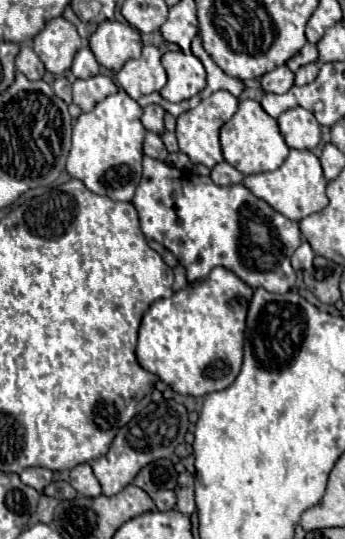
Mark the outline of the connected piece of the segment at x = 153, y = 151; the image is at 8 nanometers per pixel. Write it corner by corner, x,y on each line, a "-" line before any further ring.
147,132
143,152
145,152
145,156
151,156
151,158
155,158
155,160
163,160
163,162
165,162
165,158
169,156
167,148
163,146
163,140
161,140
157,134
153,134
153,132

